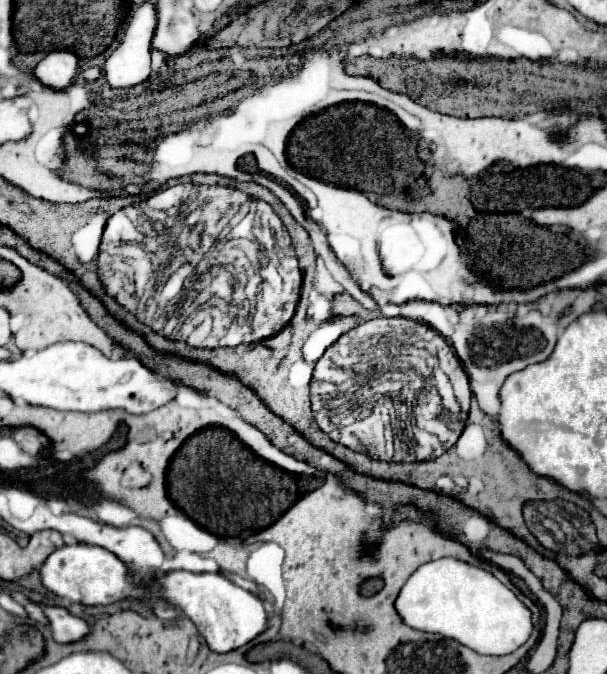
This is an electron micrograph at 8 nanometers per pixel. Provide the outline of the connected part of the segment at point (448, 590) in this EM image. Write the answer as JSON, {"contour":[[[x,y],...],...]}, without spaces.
{"contour":[[[444,557],[430,561],[408,579],[396,599],[396,611],[404,623],[438,633],[482,655],[506,655],[516,651],[532,633],[530,611],[492,573],[464,561]]]}

